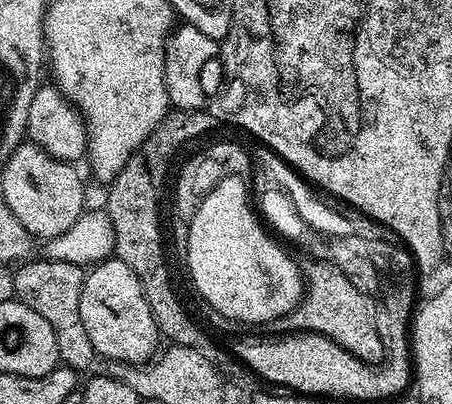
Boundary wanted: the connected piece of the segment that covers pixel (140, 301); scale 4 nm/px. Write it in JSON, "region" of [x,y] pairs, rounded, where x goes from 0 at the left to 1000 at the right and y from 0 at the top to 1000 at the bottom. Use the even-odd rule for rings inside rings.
{"region":[[[246,634],[241,641],[217,649],[190,676],[190,688],[177,720],[177,790],[186,797],[186,819],[195,819],[195,839],[204,839],[204,859],[219,886],[237,884],[243,899],[277,899],[310,903],[352,871],[354,827],[350,802],[327,760],[327,740],[314,718],[310,691],[265,639]]]}

